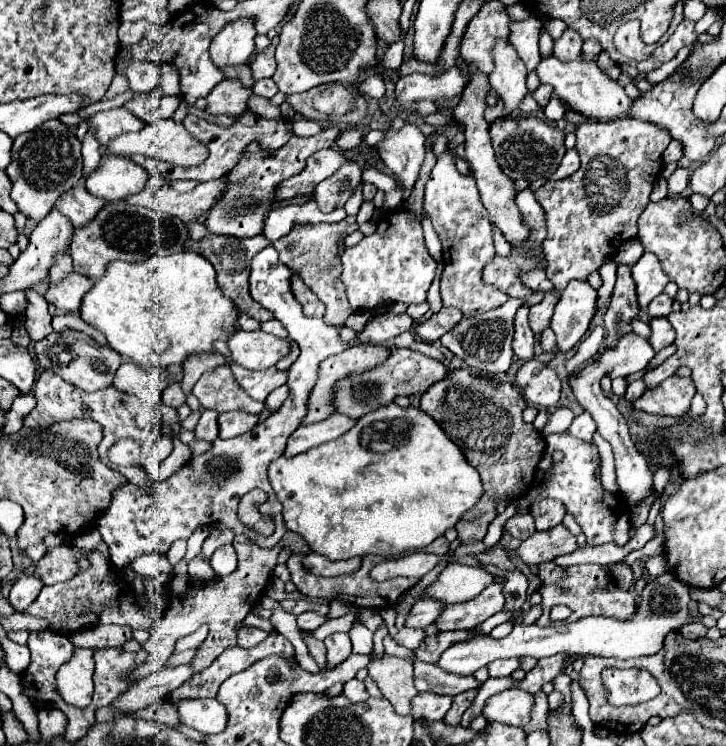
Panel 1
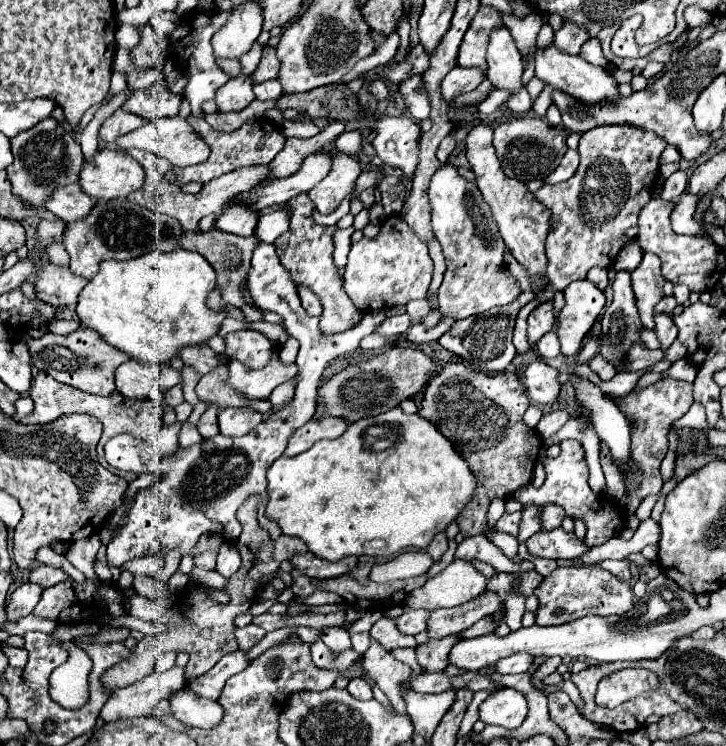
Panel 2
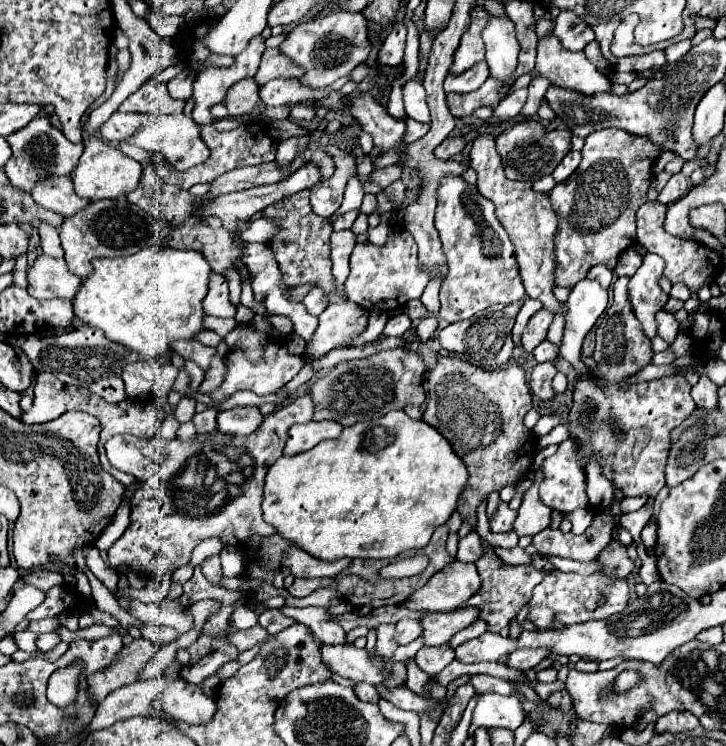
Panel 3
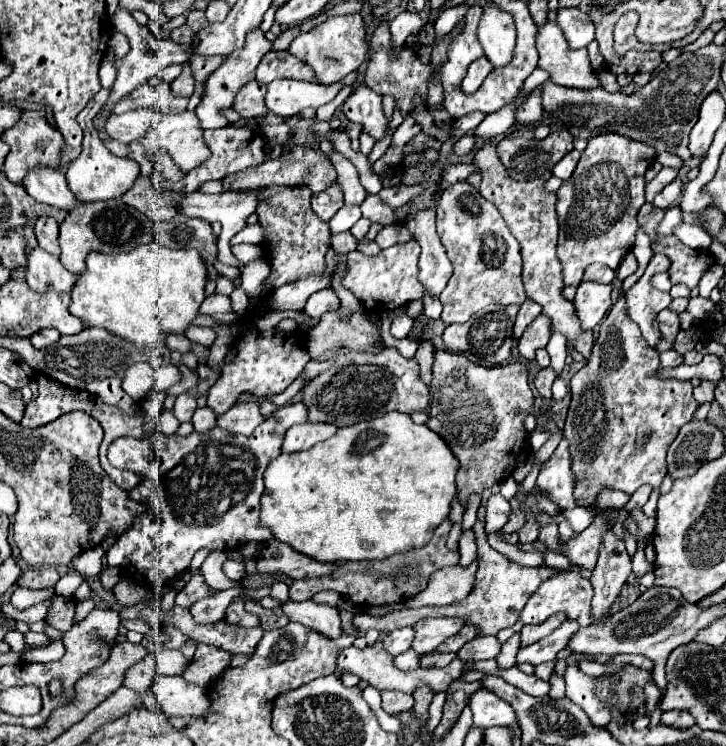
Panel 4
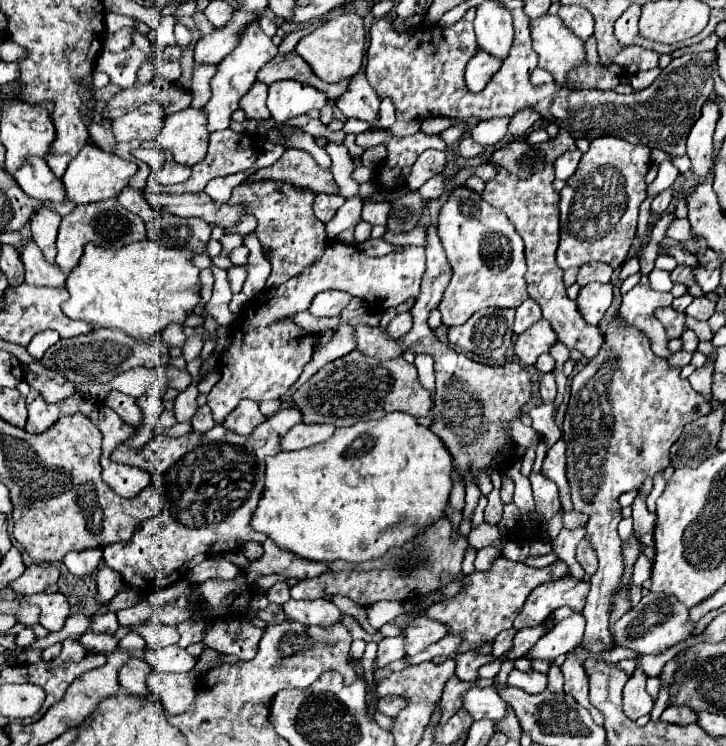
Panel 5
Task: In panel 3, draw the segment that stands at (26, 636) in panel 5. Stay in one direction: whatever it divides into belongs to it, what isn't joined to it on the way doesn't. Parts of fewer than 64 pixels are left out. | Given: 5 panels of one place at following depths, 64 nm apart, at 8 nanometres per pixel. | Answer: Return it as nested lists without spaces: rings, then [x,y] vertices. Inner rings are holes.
[[[56,632],[40,634],[36,645],[41,651],[48,651],[54,648],[61,641],[59,635]]]

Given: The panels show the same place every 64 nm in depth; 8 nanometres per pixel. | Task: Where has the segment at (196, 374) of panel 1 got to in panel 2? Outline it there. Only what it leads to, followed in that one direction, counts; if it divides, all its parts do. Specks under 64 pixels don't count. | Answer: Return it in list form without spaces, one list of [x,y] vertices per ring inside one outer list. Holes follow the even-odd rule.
[[[204,344],[182,348],[182,350],[180,350],[180,358],[182,358],[184,364],[194,366],[200,376],[204,376],[206,372],[210,372],[210,370],[216,368],[218,364],[226,364],[226,362],[228,362],[226,354],[216,354],[214,350],[210,350],[210,348],[204,346]]]

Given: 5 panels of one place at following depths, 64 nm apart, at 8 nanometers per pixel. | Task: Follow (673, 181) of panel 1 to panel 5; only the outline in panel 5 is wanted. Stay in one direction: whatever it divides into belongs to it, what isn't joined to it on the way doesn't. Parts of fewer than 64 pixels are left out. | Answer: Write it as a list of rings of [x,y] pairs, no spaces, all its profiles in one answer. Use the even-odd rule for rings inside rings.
[[[670,188],[664,190],[664,192],[660,192],[660,194],[652,200],[652,212],[654,212],[654,214],[664,214],[666,208],[668,208],[668,204],[670,204],[670,200],[672,200],[672,190],[670,190]]]

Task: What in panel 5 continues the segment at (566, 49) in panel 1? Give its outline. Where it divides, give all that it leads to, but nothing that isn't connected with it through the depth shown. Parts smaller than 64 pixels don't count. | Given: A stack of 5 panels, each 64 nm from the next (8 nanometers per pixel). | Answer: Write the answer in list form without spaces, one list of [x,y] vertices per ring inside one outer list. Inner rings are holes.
[[[560,6],[558,16],[562,18],[562,22],[580,38],[580,40],[588,40],[594,32],[594,20],[592,14],[586,8],[580,6]]]

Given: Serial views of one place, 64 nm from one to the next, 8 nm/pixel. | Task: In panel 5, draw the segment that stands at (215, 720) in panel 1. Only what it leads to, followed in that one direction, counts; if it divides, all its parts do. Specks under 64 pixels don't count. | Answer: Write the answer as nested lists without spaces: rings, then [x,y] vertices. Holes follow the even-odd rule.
[[[152,670],[146,680],[150,692],[162,700],[168,714],[182,714],[194,702],[196,684],[188,678],[188,674],[164,674]]]

